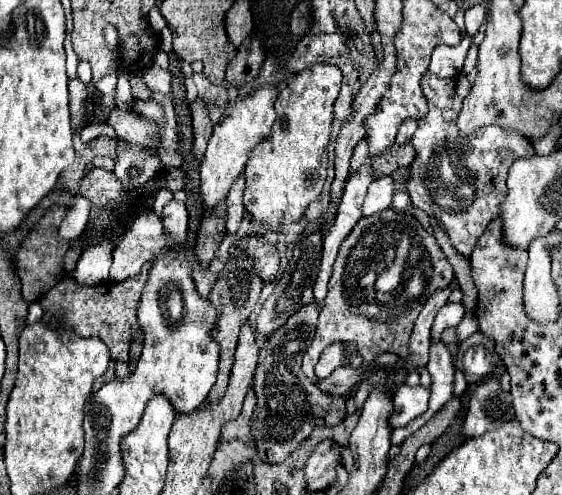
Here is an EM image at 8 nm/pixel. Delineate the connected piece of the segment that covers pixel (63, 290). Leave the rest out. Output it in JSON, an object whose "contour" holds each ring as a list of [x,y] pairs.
{"contour":[[[147,262],[137,276],[131,276],[123,282],[115,282],[111,286],[109,282],[97,284],[97,286],[83,286],[73,278],[63,278],[59,286],[51,288],[39,302],[45,312],[61,320],[63,330],[73,330],[83,338],[97,336],[109,346],[113,360],[129,362],[129,344],[131,344],[133,332],[141,330],[137,322],[137,306],[139,306],[139,298],[147,282],[149,270],[151,270],[151,262]]]}

